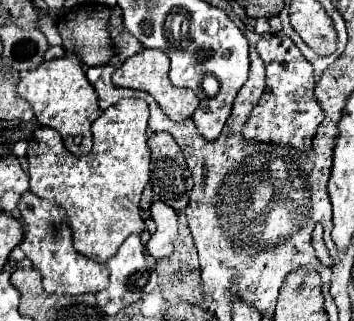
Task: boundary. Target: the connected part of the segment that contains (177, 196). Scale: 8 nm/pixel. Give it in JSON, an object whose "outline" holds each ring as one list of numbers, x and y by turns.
{"outline":[[168,132,152,134,148,146,152,148,150,186,156,198,176,212,184,210,192,192,192,172,186,166,180,146]]}

